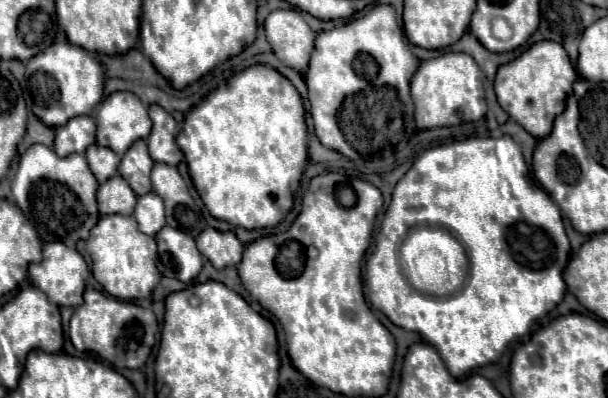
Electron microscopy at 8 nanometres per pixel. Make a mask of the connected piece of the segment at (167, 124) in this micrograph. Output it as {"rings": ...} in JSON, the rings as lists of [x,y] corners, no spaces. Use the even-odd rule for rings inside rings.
{"rings":[[[159,105],[149,107],[149,117],[153,121],[153,133],[147,139],[149,155],[153,161],[179,165],[183,161],[183,151],[179,151],[175,137],[177,137],[177,121]],[[177,151],[177,153],[175,153]]]}

